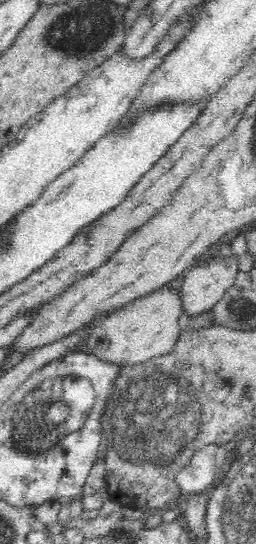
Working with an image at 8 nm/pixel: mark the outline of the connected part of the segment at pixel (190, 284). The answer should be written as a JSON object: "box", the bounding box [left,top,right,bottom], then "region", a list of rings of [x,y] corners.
{"box":[177,256,238,316],"region":[[[226,256],[222,262],[193,267],[182,278],[177,291],[181,300],[181,310],[194,316],[210,310],[232,286],[238,272],[238,257]]]}

